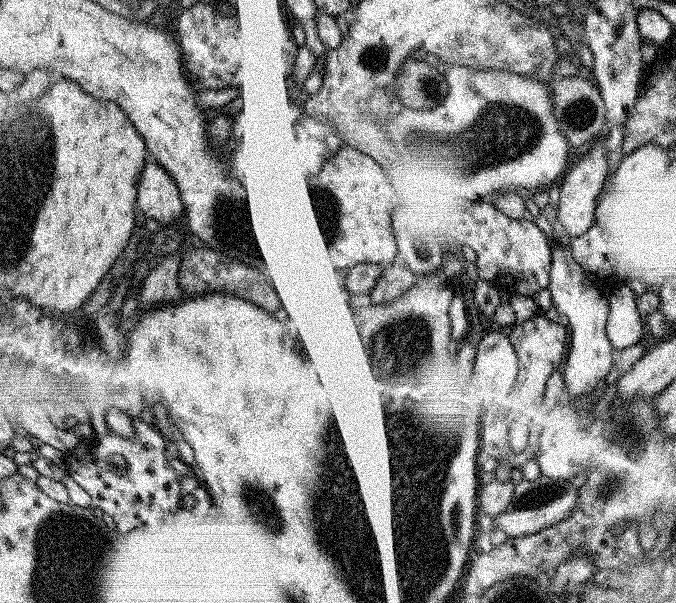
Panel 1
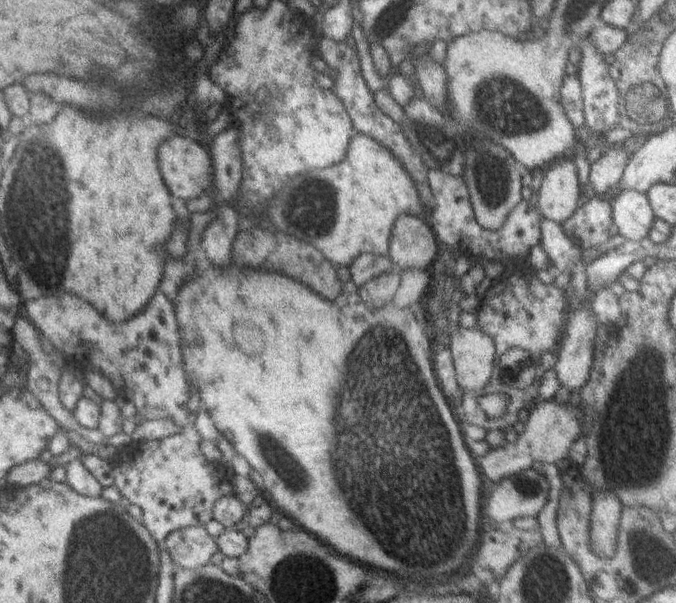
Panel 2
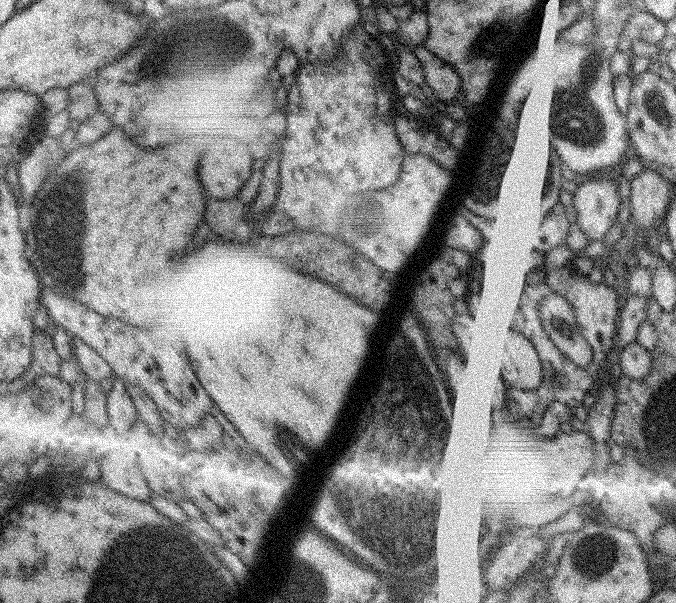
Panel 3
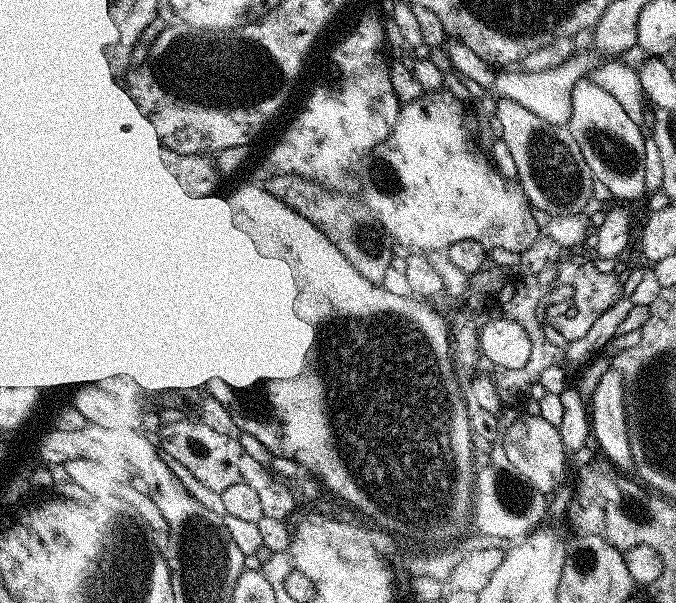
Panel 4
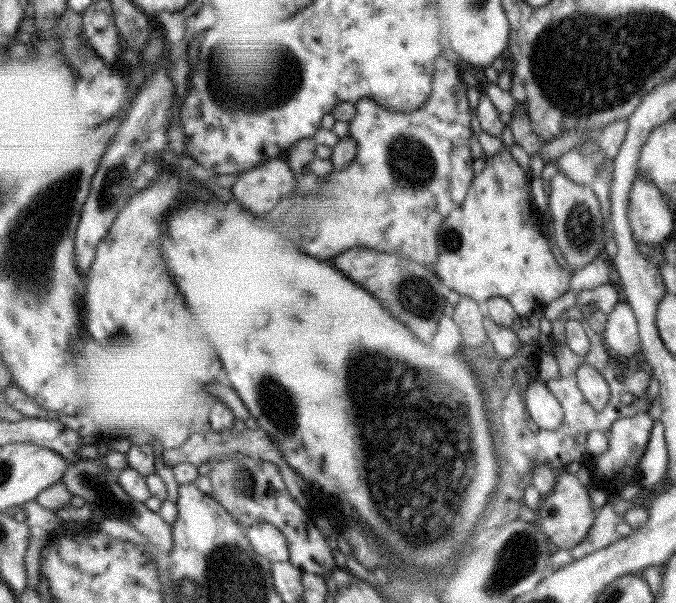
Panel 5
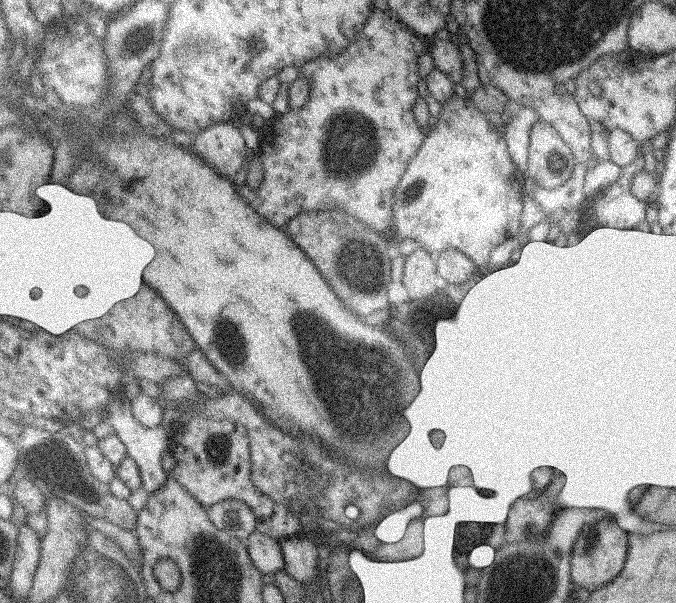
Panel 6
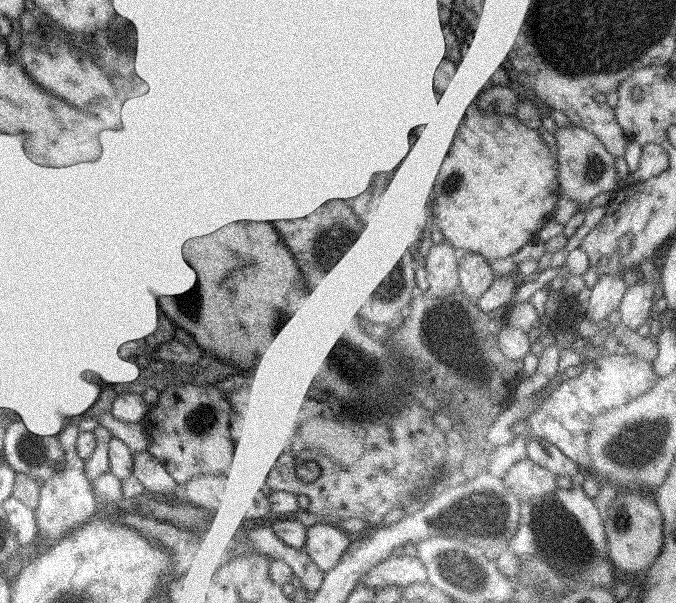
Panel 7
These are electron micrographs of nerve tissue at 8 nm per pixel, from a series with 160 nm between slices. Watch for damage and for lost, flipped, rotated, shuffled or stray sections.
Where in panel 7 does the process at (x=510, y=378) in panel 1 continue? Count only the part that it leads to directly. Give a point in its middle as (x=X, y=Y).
(x=514, y=344)

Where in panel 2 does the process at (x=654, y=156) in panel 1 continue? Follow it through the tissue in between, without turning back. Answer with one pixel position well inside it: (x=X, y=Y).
(x=606, y=173)

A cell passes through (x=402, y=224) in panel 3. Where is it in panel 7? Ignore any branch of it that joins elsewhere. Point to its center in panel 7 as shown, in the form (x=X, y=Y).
(x=495, y=195)

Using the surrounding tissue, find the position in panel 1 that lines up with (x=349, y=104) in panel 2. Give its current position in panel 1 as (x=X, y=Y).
(x=356, y=119)

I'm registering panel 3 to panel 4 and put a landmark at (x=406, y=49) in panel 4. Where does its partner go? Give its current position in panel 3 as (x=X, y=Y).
(x=417, y=104)

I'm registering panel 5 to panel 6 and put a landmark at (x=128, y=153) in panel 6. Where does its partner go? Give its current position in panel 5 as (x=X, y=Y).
(x=164, y=178)

